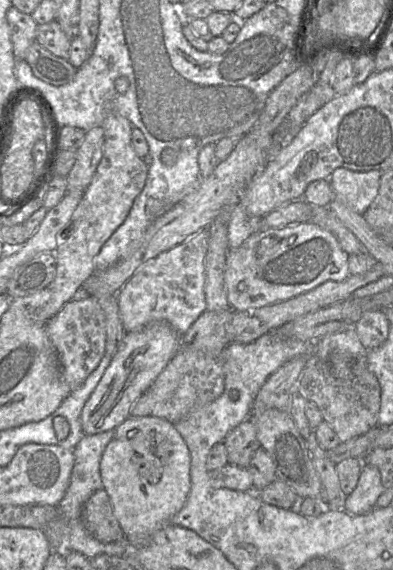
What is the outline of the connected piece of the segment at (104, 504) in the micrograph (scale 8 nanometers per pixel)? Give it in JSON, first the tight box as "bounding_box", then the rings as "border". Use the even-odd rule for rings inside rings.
{"bounding_box":[81,489,123,543],"border":[[[104,489],[97,490],[85,502],[81,512],[85,530],[101,543],[111,543],[123,538],[111,502]]]}

